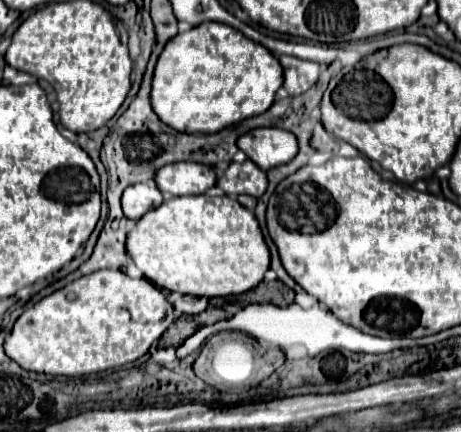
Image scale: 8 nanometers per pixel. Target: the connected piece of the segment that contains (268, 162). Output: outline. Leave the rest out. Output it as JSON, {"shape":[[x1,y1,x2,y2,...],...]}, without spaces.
{"shape":[[256,127,238,137,238,147,264,171,292,161,298,153,296,137,278,127]]}

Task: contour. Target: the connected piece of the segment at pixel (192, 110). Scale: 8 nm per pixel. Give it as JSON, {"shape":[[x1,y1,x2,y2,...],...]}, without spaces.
{"shape":[[208,21,192,27,186,33,174,35,166,43,154,69,150,103,158,119,168,127,174,127,176,131,218,133,234,123,240,123,244,119,264,113,274,103,274,95,280,87,282,87,282,69,278,67,278,59,270,51,246,39,234,27]]}

